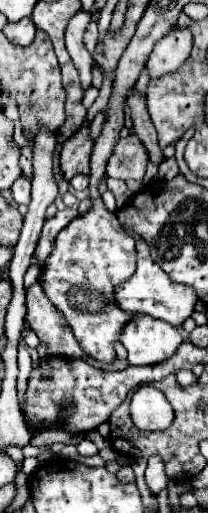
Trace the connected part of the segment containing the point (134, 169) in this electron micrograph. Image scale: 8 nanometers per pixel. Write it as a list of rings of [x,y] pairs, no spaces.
[[[136,135],[120,139],[108,161],[106,175],[114,179],[142,179],[148,165],[148,153]]]

